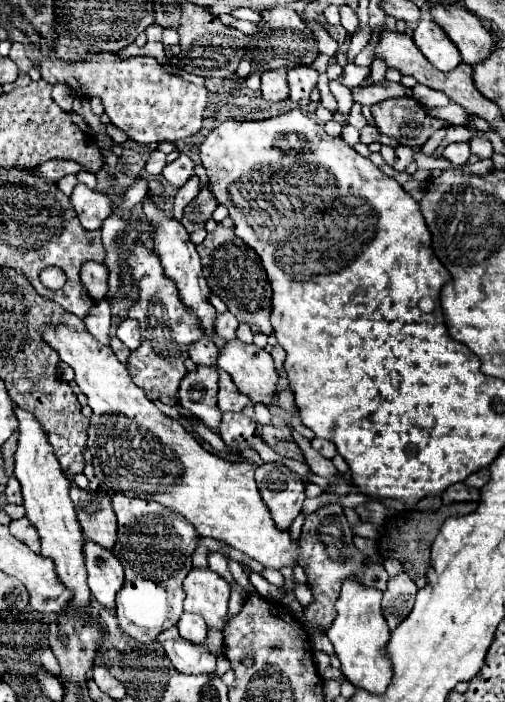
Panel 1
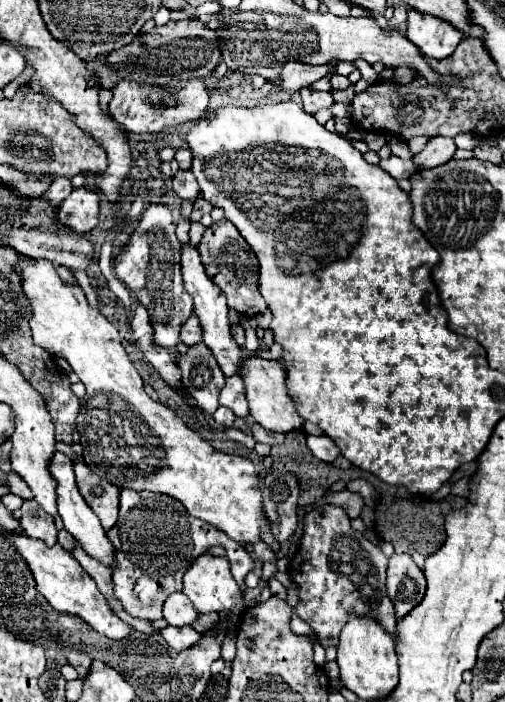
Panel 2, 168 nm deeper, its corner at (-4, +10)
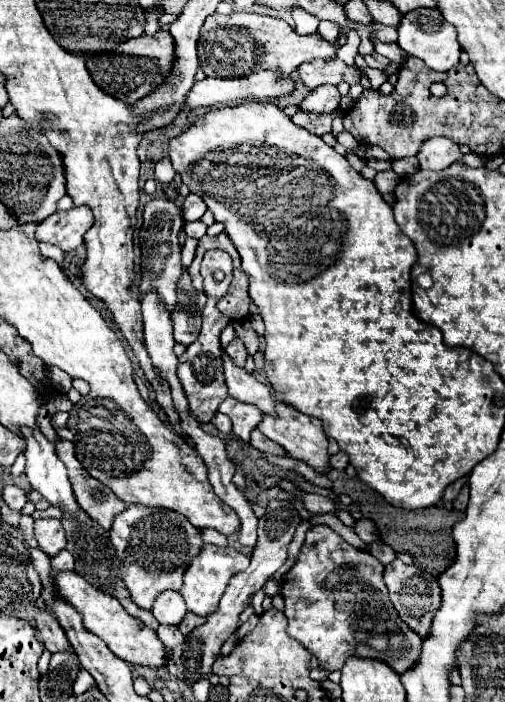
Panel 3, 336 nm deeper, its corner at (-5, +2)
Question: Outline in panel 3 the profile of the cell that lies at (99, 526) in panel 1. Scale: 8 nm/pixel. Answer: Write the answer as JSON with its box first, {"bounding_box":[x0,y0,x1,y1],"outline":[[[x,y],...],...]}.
{"bounding_box":[55,438,127,530],"outline":[[[59,438],[55,446],[57,446],[57,456],[63,460],[63,464],[69,470],[69,480],[71,480],[71,488],[73,488],[77,504],[93,520],[97,520],[105,530],[111,530],[115,516],[123,512],[127,504],[119,500],[105,484],[101,484],[99,480],[87,474],[87,470],[75,458],[75,448],[71,440]]]}

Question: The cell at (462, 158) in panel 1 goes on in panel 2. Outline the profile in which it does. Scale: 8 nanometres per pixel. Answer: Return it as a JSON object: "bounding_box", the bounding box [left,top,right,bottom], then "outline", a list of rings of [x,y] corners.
{"bounding_box":[414,136,456,168],"outline":[[[434,136],[428,140],[426,148],[414,158],[414,164],[416,168],[434,168],[434,166],[446,164],[452,158],[454,150],[456,150],[454,138]]]}

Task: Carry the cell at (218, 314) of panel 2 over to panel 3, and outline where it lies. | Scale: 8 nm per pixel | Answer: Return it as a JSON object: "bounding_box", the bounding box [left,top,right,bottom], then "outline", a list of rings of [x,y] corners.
{"bounding_box":[223,354,277,416],"outline":[[[227,354],[223,356],[223,362],[225,362],[225,380],[229,386],[229,396],[245,404],[255,404],[263,414],[277,416],[275,402],[271,398],[271,388],[259,382],[253,374],[247,374],[243,368],[237,368]]]}

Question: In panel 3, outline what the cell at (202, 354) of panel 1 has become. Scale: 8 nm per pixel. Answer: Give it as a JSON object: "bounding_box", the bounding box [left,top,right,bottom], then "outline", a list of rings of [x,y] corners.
{"bounding_box":[171,272,205,346],"outline":[[[183,272],[177,284],[177,298],[179,298],[179,304],[175,304],[175,312],[171,312],[173,336],[175,336],[175,342],[189,346],[199,336],[201,312],[205,308],[205,294],[197,292],[191,284],[189,274]]]}

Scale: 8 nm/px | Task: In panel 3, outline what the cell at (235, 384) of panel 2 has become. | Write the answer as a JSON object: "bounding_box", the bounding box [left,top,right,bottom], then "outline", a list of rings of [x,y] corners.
{"bounding_box":[219,396,263,442],"outline":[[[231,396],[221,402],[219,412],[227,414],[233,420],[233,434],[245,442],[249,442],[251,430],[255,430],[263,420],[263,414],[259,412],[259,408],[251,404],[243,404]]]}

